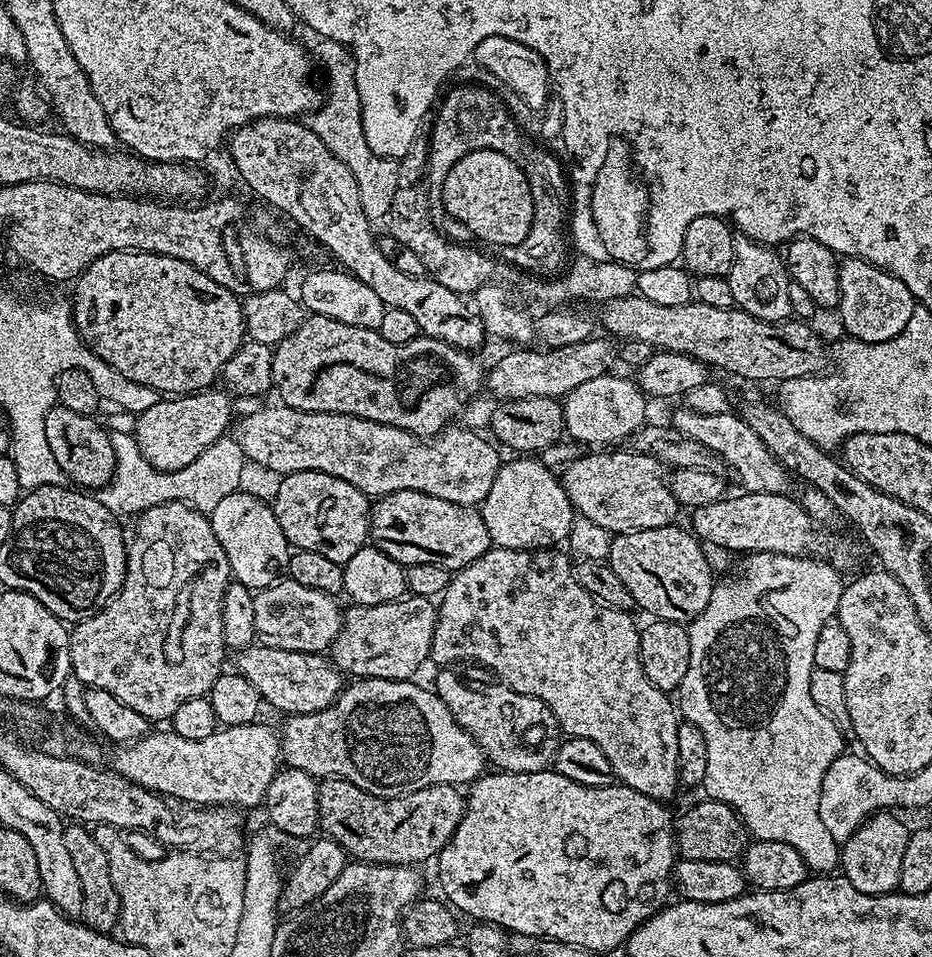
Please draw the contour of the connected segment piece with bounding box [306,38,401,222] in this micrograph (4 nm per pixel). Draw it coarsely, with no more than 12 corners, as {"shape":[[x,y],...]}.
{"shape":[[323,38],[326,88],[307,126],[343,162],[368,219],[393,205],[400,165],[362,130],[356,58]]}

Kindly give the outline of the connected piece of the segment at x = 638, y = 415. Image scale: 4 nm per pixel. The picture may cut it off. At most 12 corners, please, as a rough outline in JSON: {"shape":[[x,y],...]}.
{"shape":[[609,374],[563,397],[564,431],[616,446],[645,427],[635,379]]}

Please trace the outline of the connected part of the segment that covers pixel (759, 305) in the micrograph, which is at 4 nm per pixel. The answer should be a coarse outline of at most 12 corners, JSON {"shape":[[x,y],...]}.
{"shape":[[740,234],[727,277],[735,307],[762,322],[793,315],[781,253]]}

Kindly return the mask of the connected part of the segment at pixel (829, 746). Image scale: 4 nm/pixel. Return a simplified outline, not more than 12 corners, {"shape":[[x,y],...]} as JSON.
{"shape":[[754,552],[688,625],[707,799],[809,873],[846,737],[810,696],[845,581]]}

